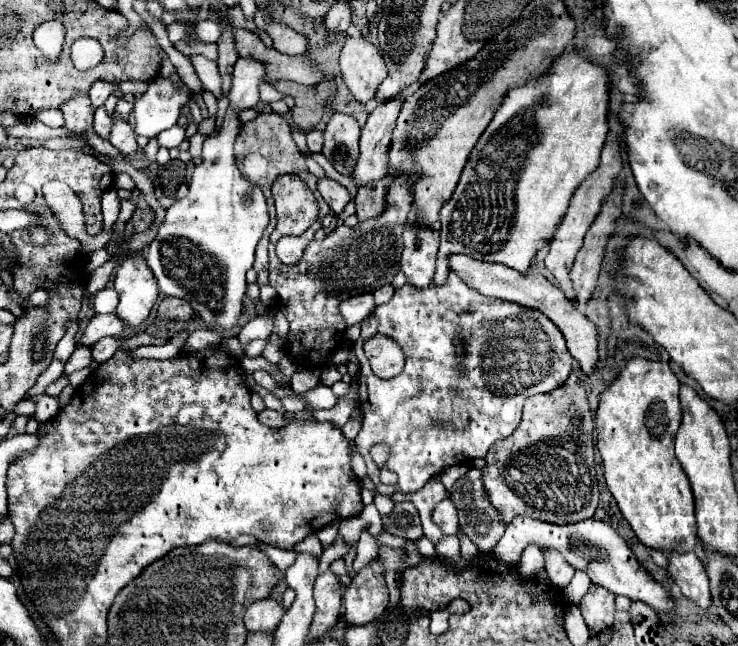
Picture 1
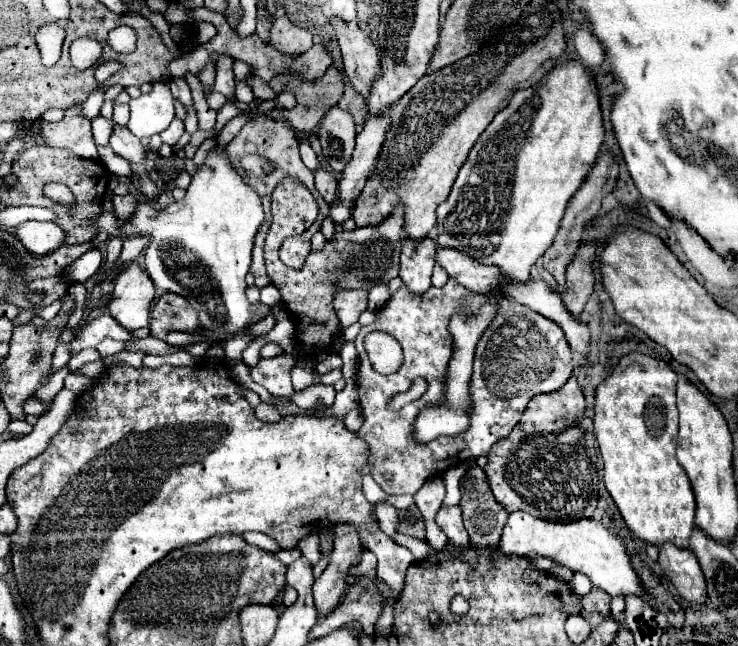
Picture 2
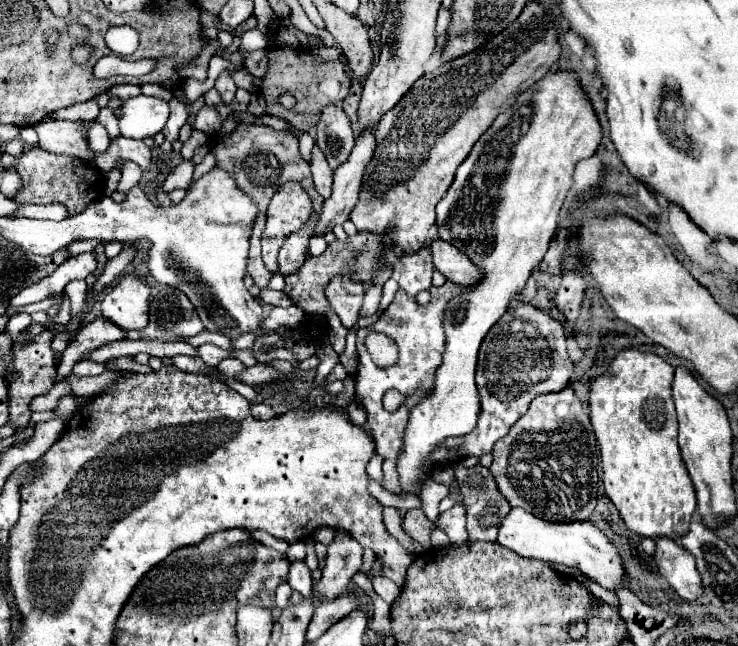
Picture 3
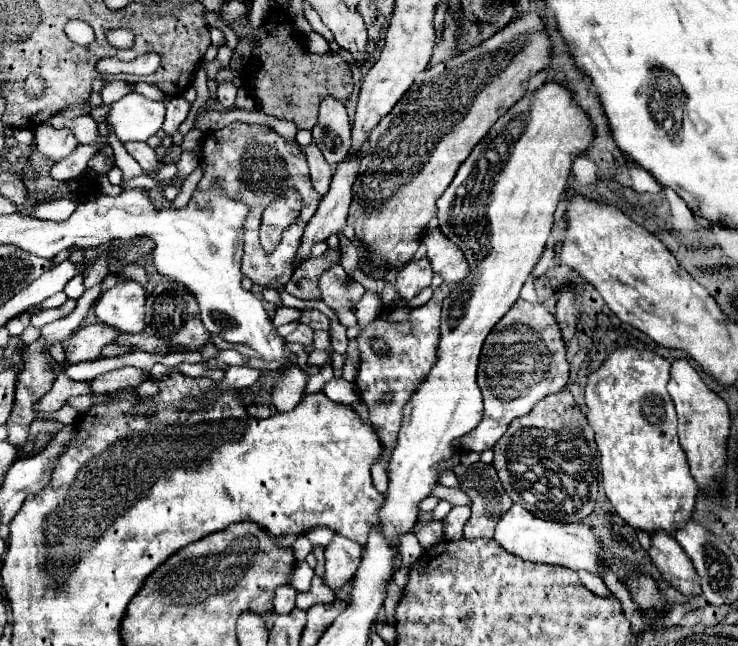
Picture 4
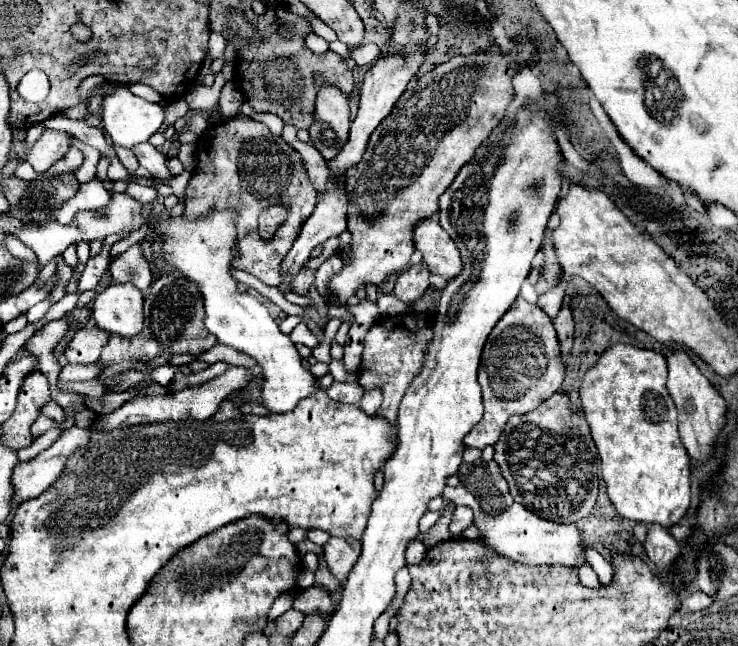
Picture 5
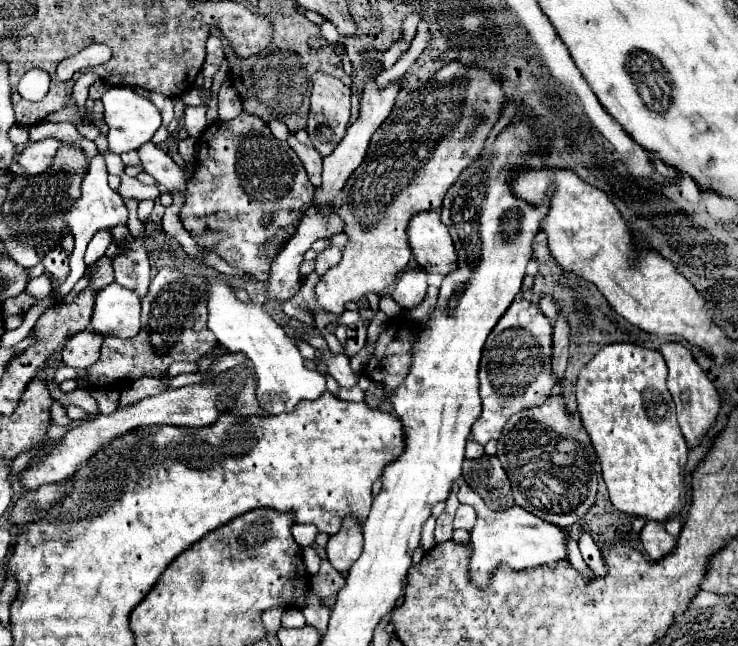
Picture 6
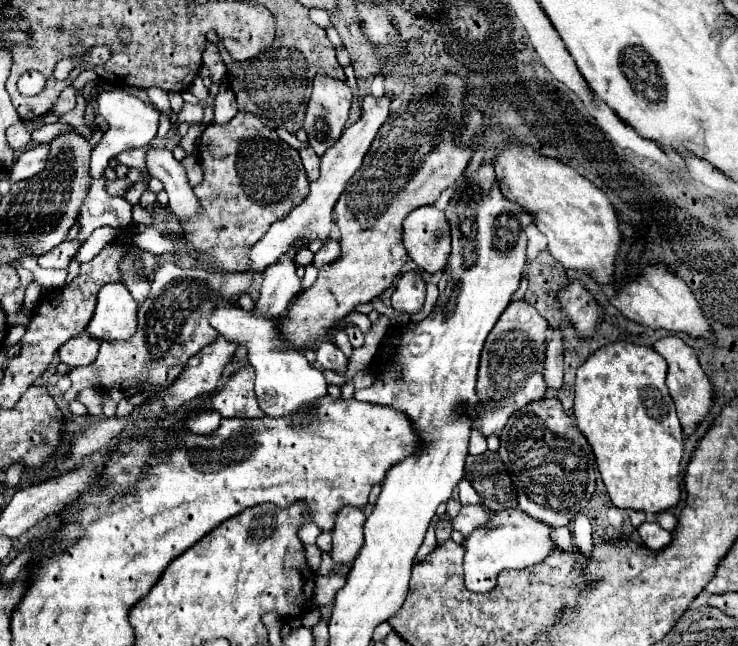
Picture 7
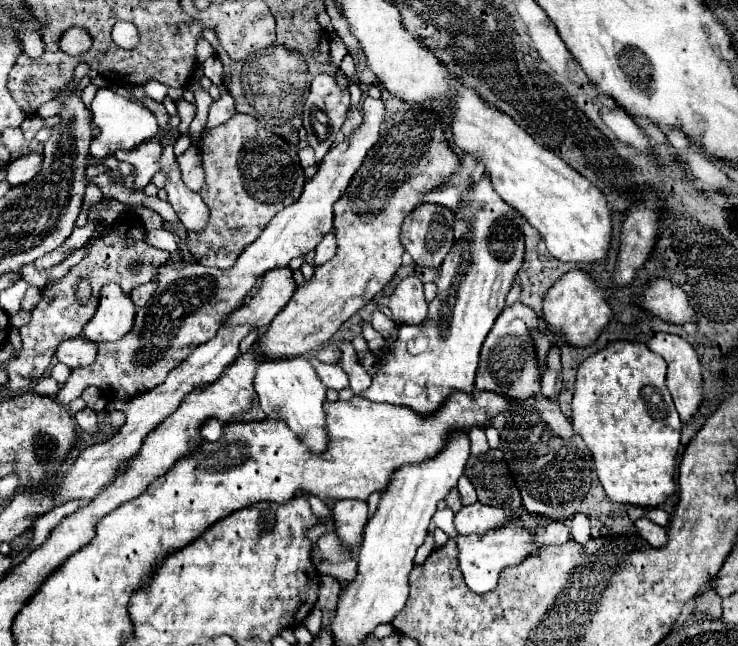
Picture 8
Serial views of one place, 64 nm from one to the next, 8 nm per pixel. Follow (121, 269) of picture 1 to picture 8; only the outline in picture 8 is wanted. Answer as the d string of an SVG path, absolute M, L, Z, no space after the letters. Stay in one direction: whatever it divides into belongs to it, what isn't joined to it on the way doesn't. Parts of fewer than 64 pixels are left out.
M106 284L106 288L100 290L96 316L84 326L82 334L96 344L116 342L132 330L134 314L136 306L132 298L118 284Z

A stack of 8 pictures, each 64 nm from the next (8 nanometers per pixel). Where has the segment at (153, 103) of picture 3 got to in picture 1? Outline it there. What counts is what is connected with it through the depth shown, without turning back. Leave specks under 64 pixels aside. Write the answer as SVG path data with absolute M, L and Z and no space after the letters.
M152 78L148 92L134 102L136 134L156 138L160 132L172 128L180 118L182 106L186 106L192 98L194 90L186 84L174 86L170 78Z

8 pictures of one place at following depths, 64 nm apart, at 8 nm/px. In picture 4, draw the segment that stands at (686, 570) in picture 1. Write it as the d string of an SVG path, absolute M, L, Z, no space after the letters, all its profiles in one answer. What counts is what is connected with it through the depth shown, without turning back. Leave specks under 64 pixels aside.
M666 532L652 534L650 558L656 564L656 568L660 570L662 578L666 582L670 582L686 598L694 598L694 596L702 594L694 564L690 560L690 556L674 540L674 536L670 536Z

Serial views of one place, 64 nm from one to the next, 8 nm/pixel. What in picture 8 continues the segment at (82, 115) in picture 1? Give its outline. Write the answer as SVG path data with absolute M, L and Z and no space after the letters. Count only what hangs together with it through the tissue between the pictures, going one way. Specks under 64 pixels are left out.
M38 150L38 152L26 152L26 154L18 156L16 160L12 160L8 164L8 168L6 168L6 172L8 172L6 180L12 186L20 186L20 184L30 182L40 172L42 158L44 158L42 150Z

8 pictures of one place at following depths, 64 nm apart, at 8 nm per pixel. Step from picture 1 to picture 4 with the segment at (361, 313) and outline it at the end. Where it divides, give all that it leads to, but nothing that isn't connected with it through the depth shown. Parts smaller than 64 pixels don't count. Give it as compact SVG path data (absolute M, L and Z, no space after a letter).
M334 264L330 270L326 270L320 278L320 292L322 292L322 302L326 302L338 316L340 324L350 328L356 326L356 316L354 316L354 306L366 292L362 284L350 280L344 284L348 274L340 264Z

